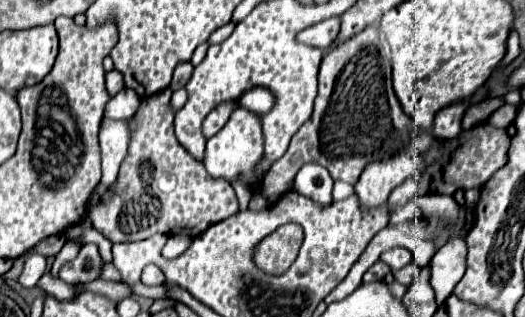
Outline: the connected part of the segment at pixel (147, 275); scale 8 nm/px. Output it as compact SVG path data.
M147 265L141 273L141 283L143 285L163 285L165 277L163 277L161 269L157 269L155 265Z

